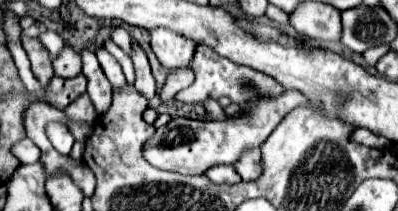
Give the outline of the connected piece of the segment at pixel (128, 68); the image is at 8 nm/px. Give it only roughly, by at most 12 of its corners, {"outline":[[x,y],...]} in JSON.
{"outline":[[111,39],[105,49],[121,64],[126,81],[134,84],[131,58]]}

